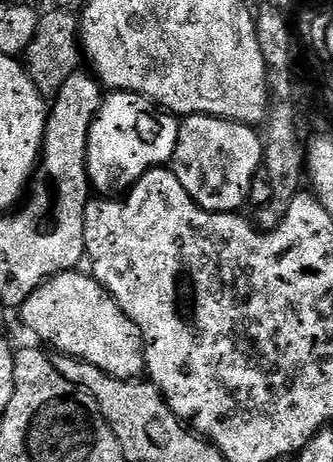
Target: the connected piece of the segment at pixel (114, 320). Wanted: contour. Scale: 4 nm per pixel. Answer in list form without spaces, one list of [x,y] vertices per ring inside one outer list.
[[[64,272],[53,276],[44,286],[34,290],[23,302],[21,313],[23,322],[43,342],[48,342],[52,351],[68,354],[74,358],[85,360],[101,372],[105,372],[114,378],[135,380],[144,373],[147,361],[143,355],[143,333],[125,316],[125,312],[119,307],[110,292],[102,286],[90,273]]]

